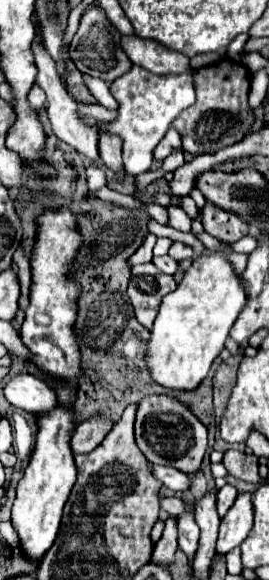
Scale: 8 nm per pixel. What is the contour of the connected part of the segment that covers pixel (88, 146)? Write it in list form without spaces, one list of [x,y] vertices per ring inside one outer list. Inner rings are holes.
[[[36,29],[36,39],[32,41],[32,55],[34,55],[34,65],[38,69],[36,75],[36,85],[40,85],[48,97],[48,119],[52,125],[52,133],[66,141],[68,145],[72,145],[76,151],[80,151],[84,157],[88,157],[92,163],[98,163],[100,153],[98,153],[98,133],[94,125],[84,125],[76,113],[76,103],[72,101],[72,97],[68,97],[68,89],[64,89],[64,83],[60,81],[60,75],[56,71],[56,63],[52,57],[48,57],[48,51],[44,49],[44,41],[42,41],[42,33],[40,29]]]

